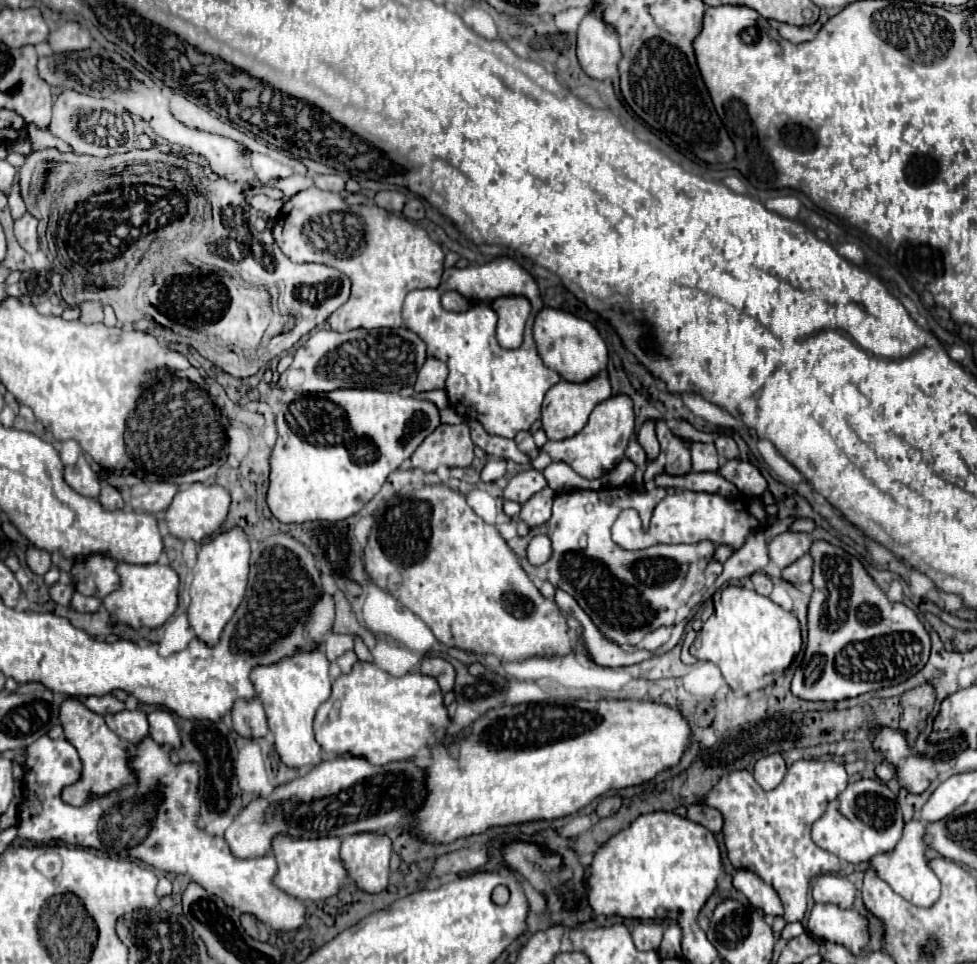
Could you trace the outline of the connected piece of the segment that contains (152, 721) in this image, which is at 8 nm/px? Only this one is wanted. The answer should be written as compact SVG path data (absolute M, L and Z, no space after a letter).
M155 710L147 714L149 718L149 736L157 744L171 744L173 748L181 746L181 732L173 720L173 716L167 710Z

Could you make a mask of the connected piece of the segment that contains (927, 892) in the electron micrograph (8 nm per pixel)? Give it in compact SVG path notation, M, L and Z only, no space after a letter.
M907 822L905 830L903 830L903 838L899 840L899 844L885 854L879 854L871 860L871 868L897 892L901 894L905 900L909 900L915 906L931 906L933 902L937 902L939 892L941 892L941 884L939 878L933 874L933 870L927 866L927 858L925 858L925 842L923 842L923 834L925 834L925 824L921 822Z

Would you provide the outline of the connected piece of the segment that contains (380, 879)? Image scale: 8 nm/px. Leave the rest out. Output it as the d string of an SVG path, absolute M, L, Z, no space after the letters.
M353 834L343 838L341 862L359 890L377 894L387 888L391 852L393 846L387 836Z

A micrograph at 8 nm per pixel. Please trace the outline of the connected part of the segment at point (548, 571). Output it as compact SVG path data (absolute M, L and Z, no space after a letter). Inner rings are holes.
M629 486L557 494L553 500L551 524L547 520L545 524L531 528L527 536L509 540L509 546L519 556L527 574L569 592L607 638L617 644L635 646L649 630L675 624L675 596L683 586L691 562L691 544L661 544L645 550L623 550L611 540L611 526L613 518L623 508L635 508L641 516L651 518L653 508L661 498L665 498L665 494L665 488L641 494ZM537 534L551 538L553 554L545 564L531 566L525 548Z

